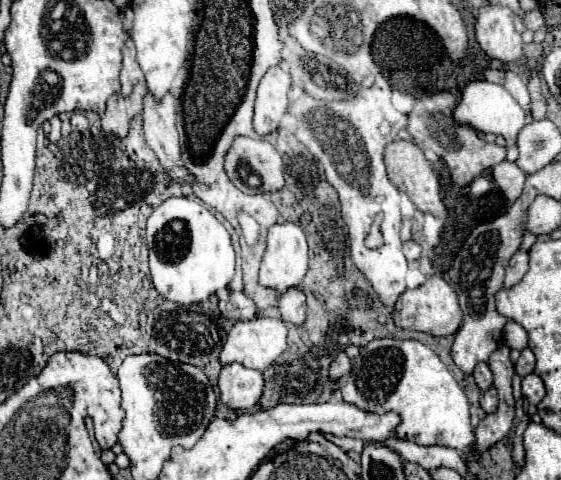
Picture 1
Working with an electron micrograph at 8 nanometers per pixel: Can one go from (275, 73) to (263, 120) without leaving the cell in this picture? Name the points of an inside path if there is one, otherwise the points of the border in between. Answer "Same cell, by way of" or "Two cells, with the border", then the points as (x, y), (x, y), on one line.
Same cell, by way of (275, 97)

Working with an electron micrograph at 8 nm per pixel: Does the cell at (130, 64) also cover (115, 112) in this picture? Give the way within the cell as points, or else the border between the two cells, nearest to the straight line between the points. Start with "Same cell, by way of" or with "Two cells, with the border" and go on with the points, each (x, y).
Two cells, with the border (118, 93), (118, 95), (126, 98), (131, 94), (135, 84), (144, 81)

